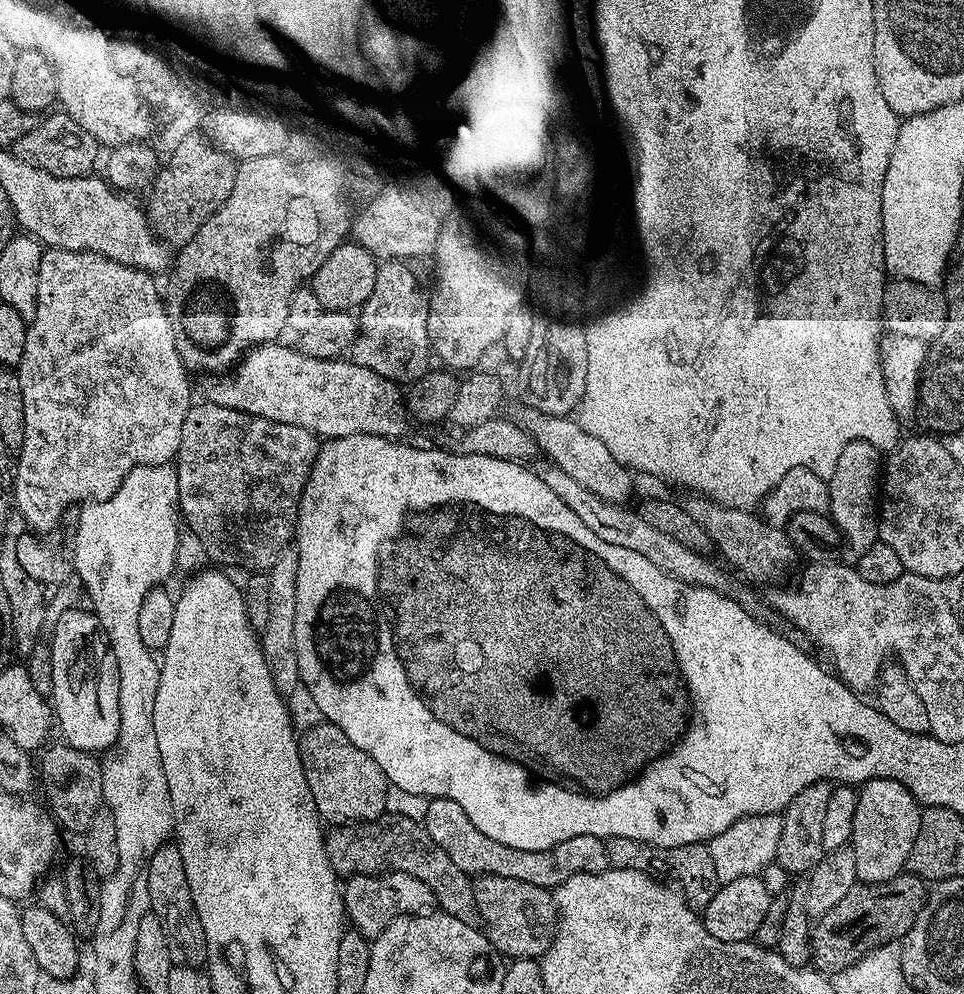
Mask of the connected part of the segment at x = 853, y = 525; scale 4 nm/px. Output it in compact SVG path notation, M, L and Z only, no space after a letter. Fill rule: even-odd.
M855 440L842 450L838 466L828 480L830 515L843 539L856 554L870 550L878 543L878 497L882 492L882 452L871 440Z

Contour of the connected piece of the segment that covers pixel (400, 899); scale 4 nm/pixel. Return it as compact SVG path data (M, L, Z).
M381 872L379 876L349 876L342 888L344 914L355 931L375 938L399 916L425 916L433 911L436 895L426 882L401 872Z

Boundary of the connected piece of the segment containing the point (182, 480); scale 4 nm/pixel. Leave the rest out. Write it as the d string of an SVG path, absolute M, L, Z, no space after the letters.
M201 402L200 405L189 407L186 414L186 422L182 422L182 438L180 445L176 451L176 459L174 467L176 469L176 481L178 482L178 512L188 523L187 531L193 540L200 544L201 553L205 557L208 556L213 560L213 565L219 566L224 570L232 570L228 568L245 568L248 574L264 574L269 568L274 566L274 562L278 562L278 558L293 543L296 535L296 522L300 518L300 499L304 494L312 467L316 461L316 455L320 453L322 447L321 441L312 433L295 428L294 426L286 426L285 424L272 424L268 420L257 420L249 418L239 412L231 412L228 408L219 408L216 404Z

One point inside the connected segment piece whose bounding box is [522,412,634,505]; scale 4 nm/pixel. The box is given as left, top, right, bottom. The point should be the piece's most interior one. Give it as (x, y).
(568, 447)

